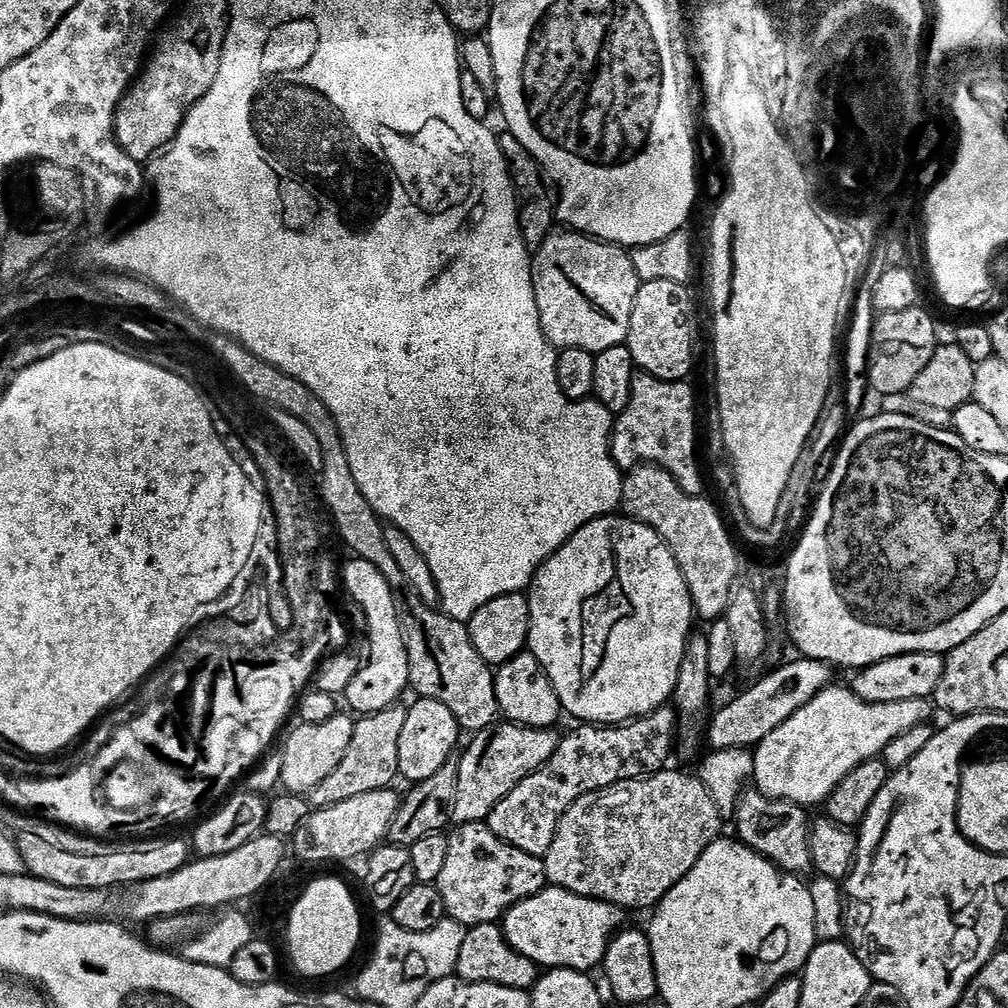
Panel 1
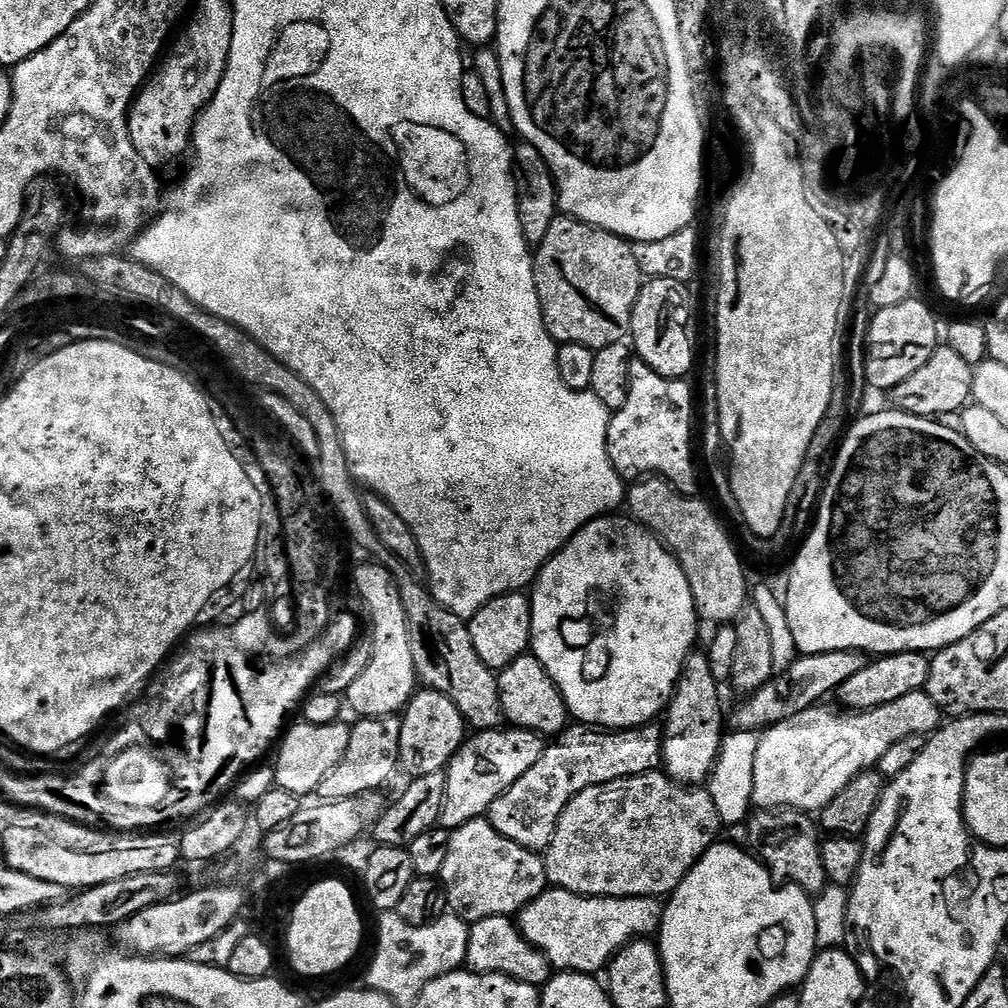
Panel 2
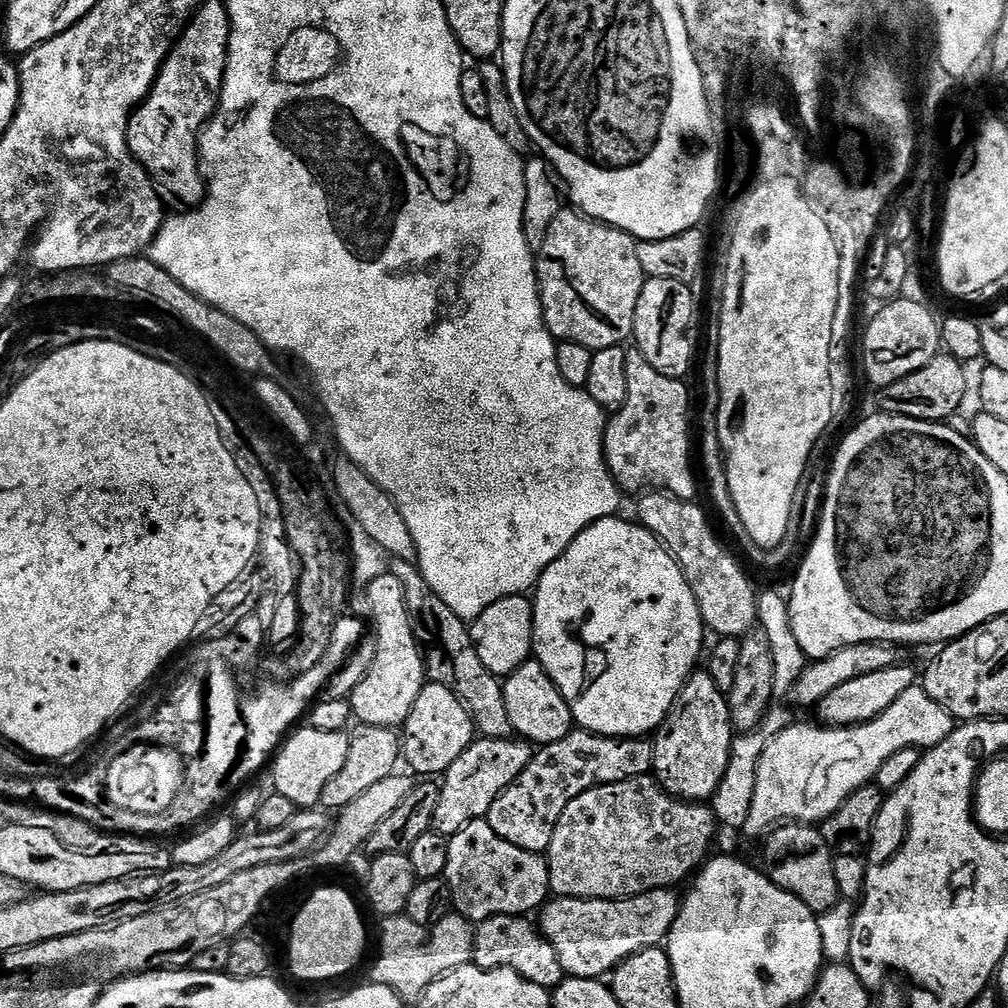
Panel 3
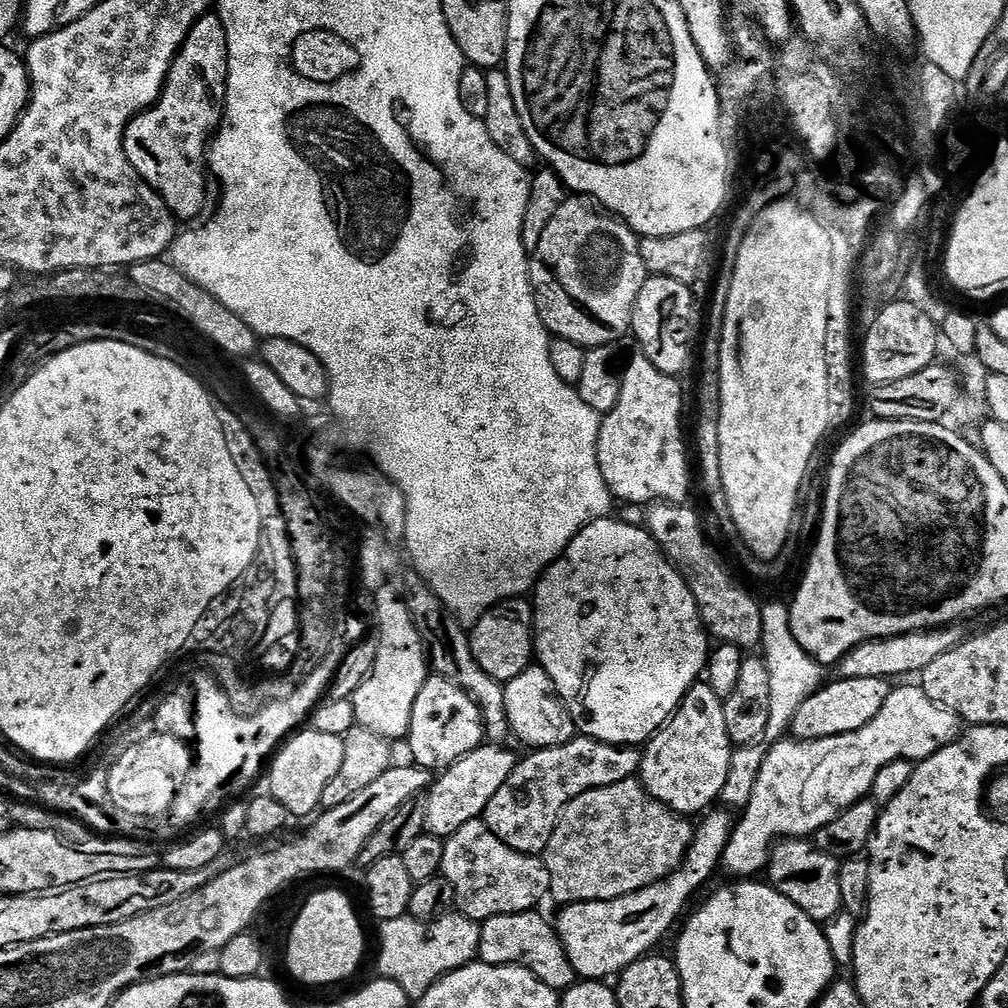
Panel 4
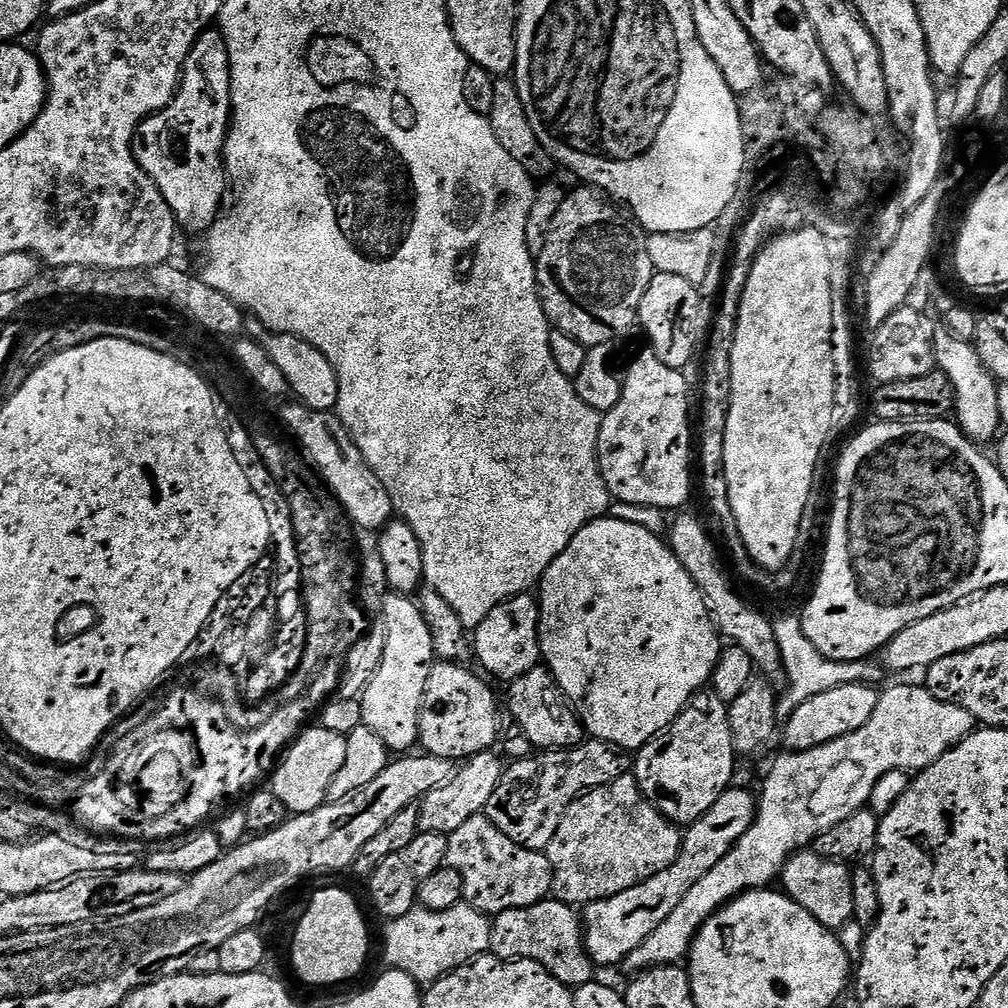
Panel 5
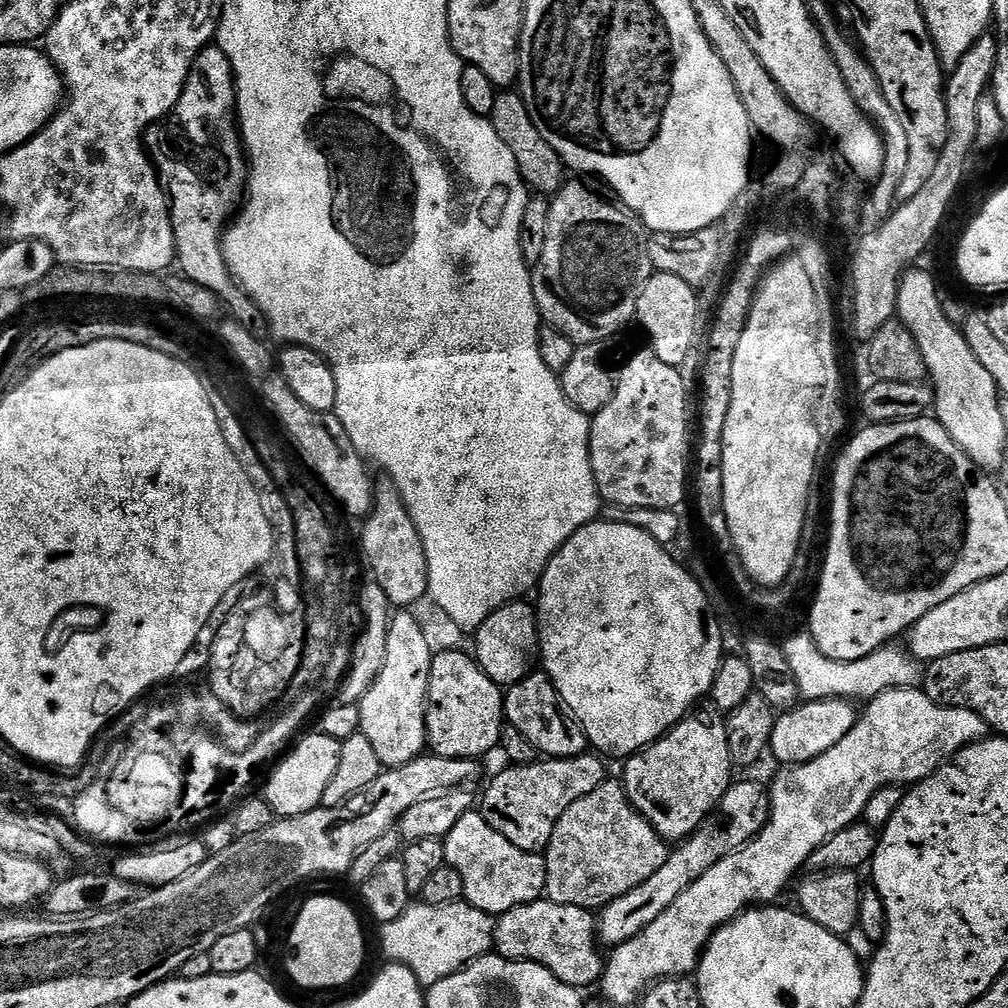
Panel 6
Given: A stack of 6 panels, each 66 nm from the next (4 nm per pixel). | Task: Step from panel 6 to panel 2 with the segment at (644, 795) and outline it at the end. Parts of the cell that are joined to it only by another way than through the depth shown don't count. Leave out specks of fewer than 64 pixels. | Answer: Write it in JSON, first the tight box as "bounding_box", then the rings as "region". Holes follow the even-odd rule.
{"bounding_box":[662,650,726,786],"region":[[[694,650],[682,666],[680,681],[676,683],[676,693],[666,709],[668,721],[663,721],[664,745],[662,746],[663,771],[671,780],[689,786],[704,786],[709,783],[716,759],[726,735],[726,712],[720,705],[718,682],[710,670],[708,653]]]}

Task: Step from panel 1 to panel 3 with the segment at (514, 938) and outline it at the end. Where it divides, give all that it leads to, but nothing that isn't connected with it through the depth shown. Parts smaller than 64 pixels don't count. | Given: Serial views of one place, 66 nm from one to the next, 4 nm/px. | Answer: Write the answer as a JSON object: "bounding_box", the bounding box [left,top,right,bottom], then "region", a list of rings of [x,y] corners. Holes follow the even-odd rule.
{"bounding_box":[539,888,681,980],"region":[[[671,888],[650,890],[624,900],[552,898],[539,913],[539,927],[554,946],[565,973],[578,980],[607,977],[626,958],[663,945],[680,913],[681,893]]]}

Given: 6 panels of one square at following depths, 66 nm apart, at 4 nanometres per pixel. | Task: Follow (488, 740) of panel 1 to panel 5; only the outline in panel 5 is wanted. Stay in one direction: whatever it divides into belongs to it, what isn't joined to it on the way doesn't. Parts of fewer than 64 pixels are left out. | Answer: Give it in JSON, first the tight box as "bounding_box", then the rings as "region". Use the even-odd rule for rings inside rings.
{"bounding_box":[418,750,505,837],"region":[[[492,750],[472,756],[467,762],[459,765],[455,778],[449,784],[438,786],[438,790],[426,794],[418,804],[420,810],[419,831],[433,832],[449,837],[454,830],[458,830],[458,826],[470,822],[470,818],[481,815],[484,807],[490,802],[490,794],[494,794],[504,773],[505,765],[500,764],[499,759],[501,760],[501,757]]]}

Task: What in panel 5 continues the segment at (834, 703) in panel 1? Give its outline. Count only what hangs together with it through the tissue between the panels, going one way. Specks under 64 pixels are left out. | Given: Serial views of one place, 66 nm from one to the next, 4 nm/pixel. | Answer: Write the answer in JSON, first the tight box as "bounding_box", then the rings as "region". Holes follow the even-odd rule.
{"bounding_box":[623,684,973,974],"region":[[[896,684],[893,688],[880,692],[878,706],[874,714],[870,714],[870,722],[866,722],[862,730],[854,730],[854,734],[846,734],[814,750],[785,751],[784,756],[773,762],[772,769],[764,780],[764,789],[758,792],[756,817],[750,830],[746,830],[746,834],[742,834],[742,838],[738,838],[738,842],[728,851],[726,858],[722,858],[722,862],[718,862],[718,866],[714,866],[714,870],[710,870],[710,874],[706,874],[706,878],[702,878],[698,886],[694,886],[690,894],[686,894],[682,902],[678,902],[678,906],[674,906],[674,914],[670,914],[670,918],[666,918],[666,922],[662,922],[662,926],[658,926],[658,930],[654,930],[654,934],[650,934],[646,942],[642,942],[642,946],[638,946],[638,950],[627,956],[623,967],[629,968],[632,974],[639,974],[663,964],[680,964],[687,957],[700,928],[715,912],[743,892],[767,889],[771,885],[768,883],[783,873],[786,862],[793,854],[807,849],[822,833],[830,830],[830,826],[838,826],[842,818],[850,818],[850,814],[865,807],[870,798],[870,790],[874,790],[882,774],[921,772],[938,762],[942,754],[958,746],[973,731],[972,715],[962,710],[962,706],[938,702],[923,686],[915,688],[912,684]]]}

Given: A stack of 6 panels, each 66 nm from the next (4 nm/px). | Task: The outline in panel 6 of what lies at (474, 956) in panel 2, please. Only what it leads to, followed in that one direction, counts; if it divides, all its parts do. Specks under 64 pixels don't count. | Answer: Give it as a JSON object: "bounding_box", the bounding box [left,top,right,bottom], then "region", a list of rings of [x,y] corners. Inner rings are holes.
{"bounding_box":[494,898,605,990],"region":[[[541,898],[526,906],[505,912],[495,921],[494,948],[507,960],[529,960],[546,966],[554,978],[572,988],[587,990],[604,975],[605,957],[598,943],[598,920],[589,909],[562,906],[553,900]]]}

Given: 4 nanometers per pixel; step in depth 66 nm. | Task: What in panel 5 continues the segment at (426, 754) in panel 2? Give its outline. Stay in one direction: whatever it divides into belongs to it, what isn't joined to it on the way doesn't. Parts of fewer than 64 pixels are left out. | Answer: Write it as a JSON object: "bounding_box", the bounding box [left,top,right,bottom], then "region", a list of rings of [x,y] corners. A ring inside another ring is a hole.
{"bounding_box":[418,662,502,762],"region":[[[436,662],[430,670],[430,678],[426,678],[418,744],[427,755],[467,762],[470,757],[489,751],[497,743],[502,723],[496,717],[496,696],[488,689],[487,679],[479,680],[464,667],[468,666],[460,662]]]}

